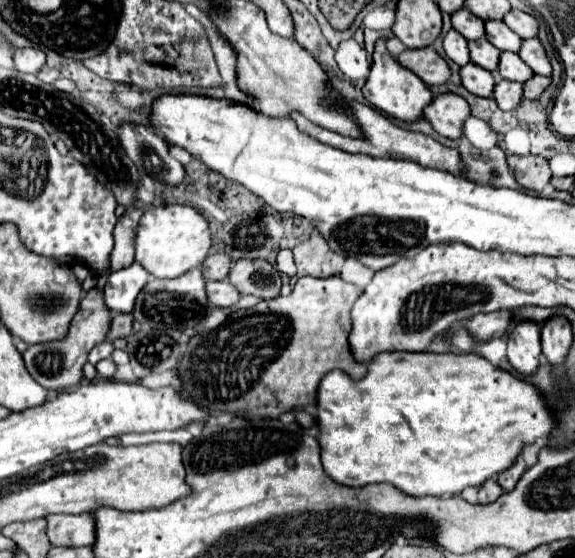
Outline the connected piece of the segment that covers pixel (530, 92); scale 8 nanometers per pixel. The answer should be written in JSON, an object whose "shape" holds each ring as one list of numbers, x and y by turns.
{"shape":[[531,76,531,80,527,80,523,84,523,98,529,98,529,100,539,98,543,94,543,90,549,86,549,82,551,82,551,78,547,78,547,76]]}

